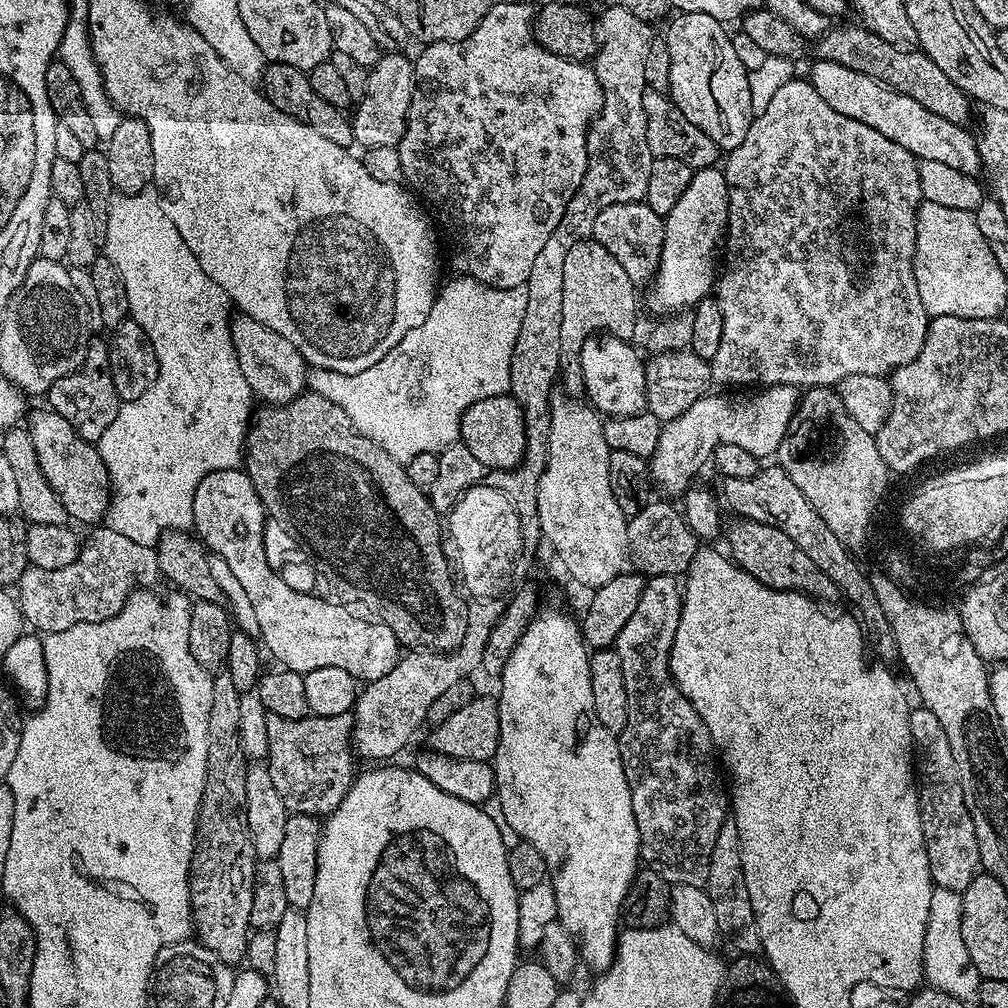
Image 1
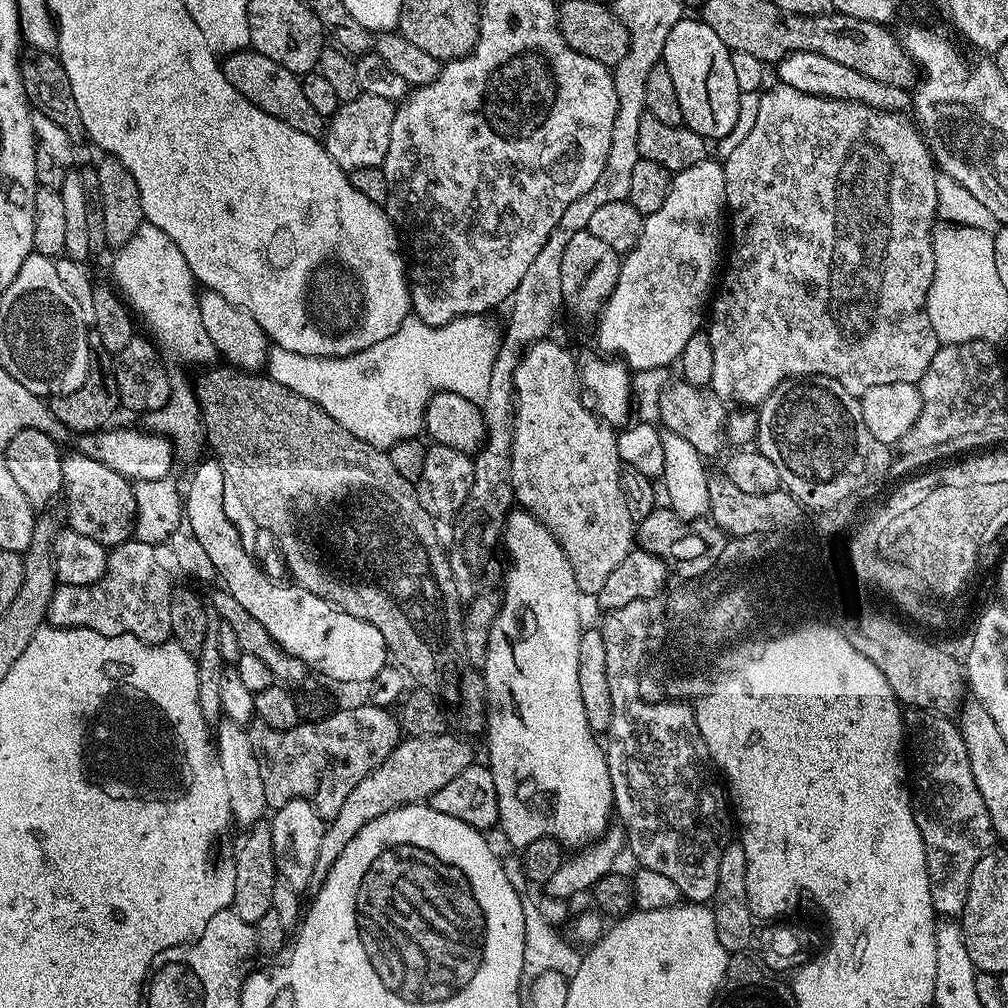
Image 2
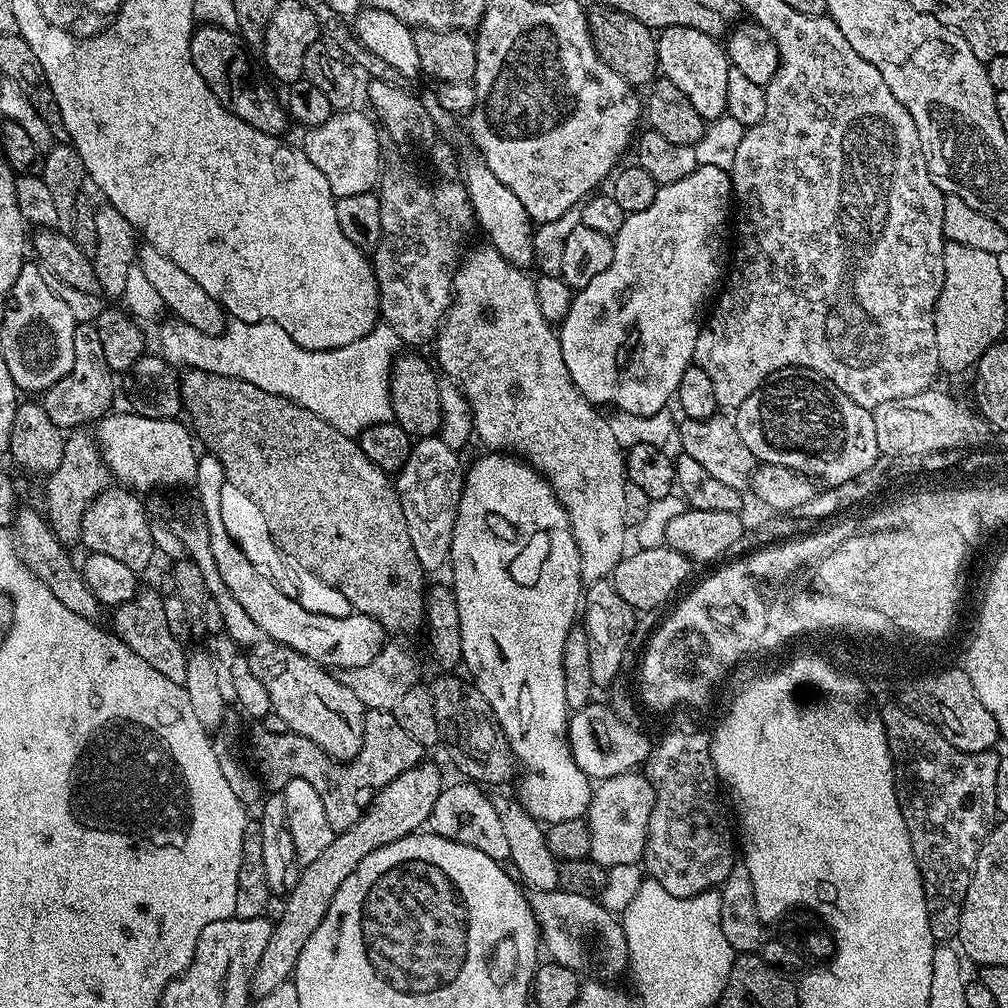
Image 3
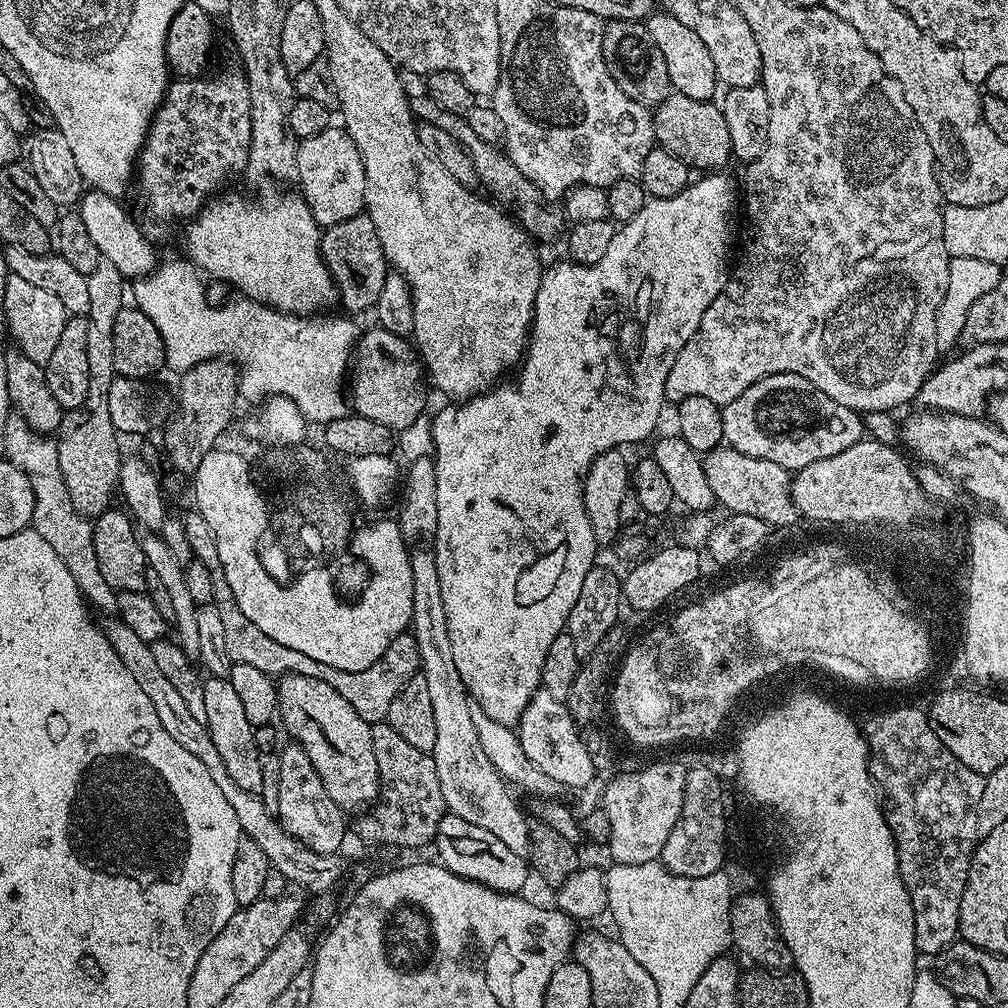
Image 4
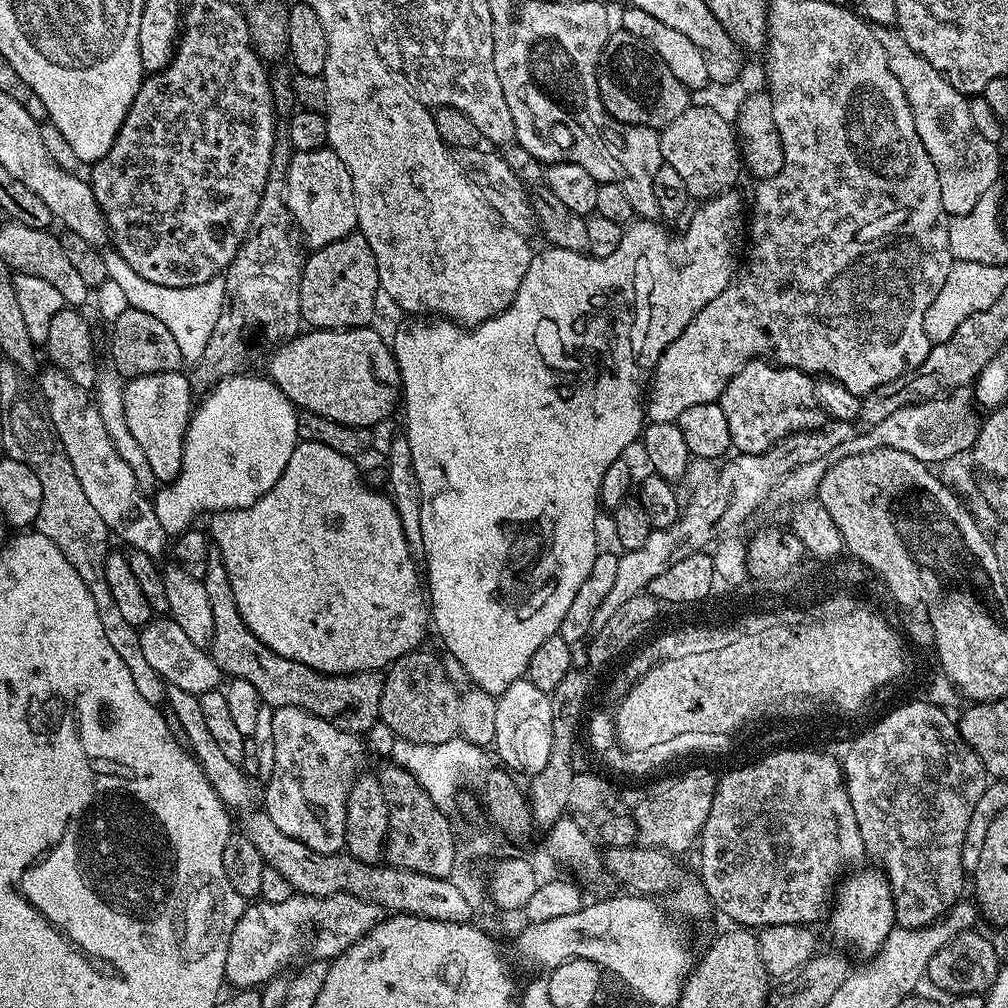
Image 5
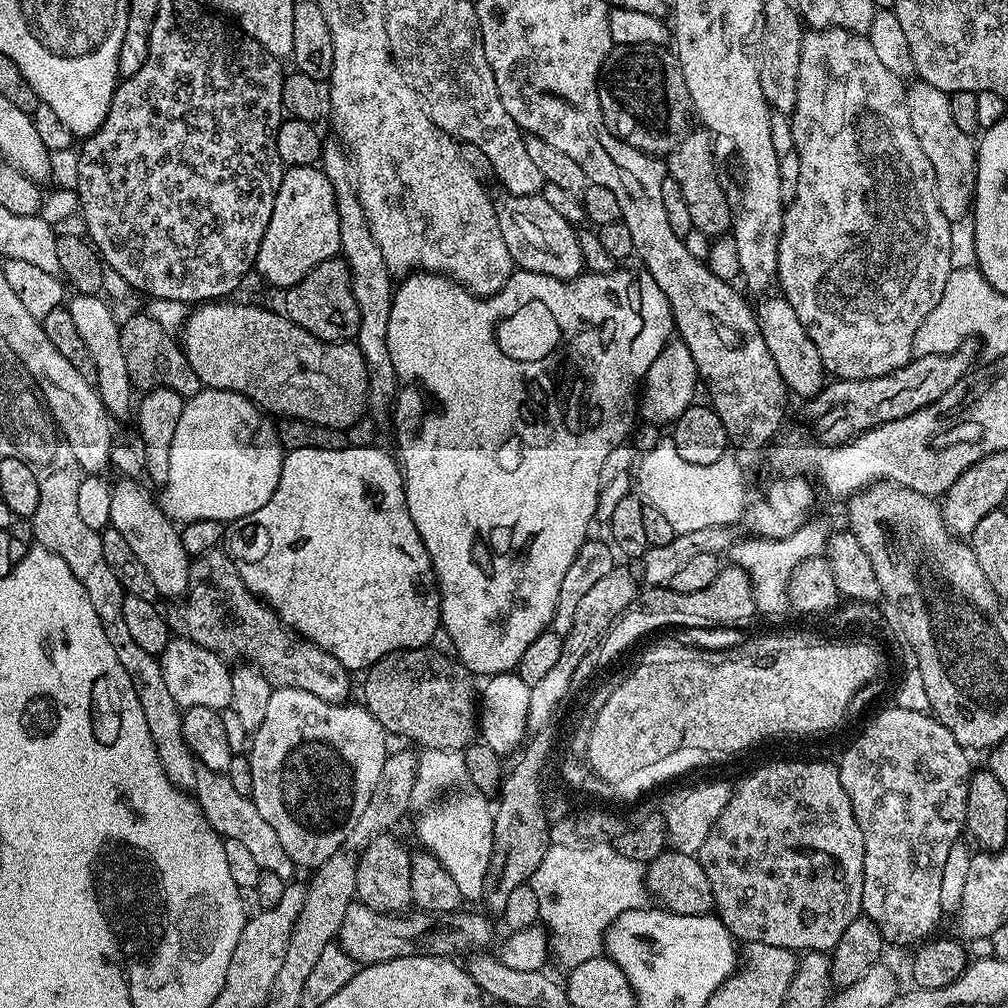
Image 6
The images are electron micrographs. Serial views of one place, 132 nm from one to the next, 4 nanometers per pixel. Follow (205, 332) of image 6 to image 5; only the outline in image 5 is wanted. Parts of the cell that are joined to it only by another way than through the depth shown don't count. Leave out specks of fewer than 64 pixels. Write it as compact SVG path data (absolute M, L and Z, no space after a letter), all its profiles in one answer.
M369 326L367 328L345 328L343 330L304 330L301 331L299 336L295 336L293 340L287 340L284 344L279 345L275 349L276 352L272 357L269 355L268 371L266 376L272 380L278 386L278 389L282 390L286 398L290 400L297 409L305 412L313 412L318 414L322 418L330 418L334 422L339 424L345 424L346 426L358 426L359 428L367 428L369 430L375 429L375 424L380 424L392 411L397 411L398 405L402 400L402 389L400 387L400 367L396 361L396 355L392 353L389 341L383 340L378 333L375 332L375 327Z

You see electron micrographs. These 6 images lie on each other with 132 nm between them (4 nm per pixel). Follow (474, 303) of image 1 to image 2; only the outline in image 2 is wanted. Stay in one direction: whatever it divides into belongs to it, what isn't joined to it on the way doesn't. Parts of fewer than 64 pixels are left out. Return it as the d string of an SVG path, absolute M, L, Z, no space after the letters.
M484 314L459 316L445 324L435 325L409 318L398 330L394 330L394 334L390 334L390 338L374 342L374 346L358 354L338 358L294 354L294 350L273 347L268 353L266 374L274 382L286 386L286 390L294 390L294 394L302 394L302 398L326 410L326 414L330 414L342 430L350 430L354 438L362 438L362 442L370 446L387 450L424 432L424 411L428 399L436 392L462 394L462 398L477 402L482 402L486 394L490 394L490 374L494 370L502 336L499 331L496 333L495 326L488 319Z

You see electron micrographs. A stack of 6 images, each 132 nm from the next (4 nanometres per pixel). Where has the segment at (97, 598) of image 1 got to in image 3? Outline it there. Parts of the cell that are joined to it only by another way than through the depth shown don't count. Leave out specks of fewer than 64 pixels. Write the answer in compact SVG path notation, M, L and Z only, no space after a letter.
M137 591L136 597L130 602L120 604L112 615L111 631L123 644L130 646L142 662L150 662L154 670L160 674L166 674L172 682L184 685L186 682L186 662L188 652L185 645L170 631L170 622L166 622L166 610L164 609L164 597L158 591L144 592Z

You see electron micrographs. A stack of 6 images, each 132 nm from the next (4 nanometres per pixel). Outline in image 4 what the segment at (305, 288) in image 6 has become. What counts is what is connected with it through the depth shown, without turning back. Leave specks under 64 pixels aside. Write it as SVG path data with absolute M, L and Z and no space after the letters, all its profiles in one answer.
M361 214L323 229L320 252L323 253L324 264L336 283L339 303L344 303L344 308L348 311L345 313L356 314L352 312L364 312L367 308L368 311L375 309L382 294L382 286L386 286L390 265L384 257L378 230L374 230L371 218Z

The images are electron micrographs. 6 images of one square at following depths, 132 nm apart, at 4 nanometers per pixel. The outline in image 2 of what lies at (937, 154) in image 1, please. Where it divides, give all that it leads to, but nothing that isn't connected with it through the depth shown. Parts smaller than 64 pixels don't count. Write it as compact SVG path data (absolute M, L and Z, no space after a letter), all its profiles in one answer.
M789 52L779 60L775 68L777 76L775 79L779 83L794 90L802 90L811 96L825 96L831 100L853 100L883 112L903 113L910 104L909 89L866 78L866 74L858 74L858 70L842 66L842 62L834 62L834 58L826 58L817 52Z

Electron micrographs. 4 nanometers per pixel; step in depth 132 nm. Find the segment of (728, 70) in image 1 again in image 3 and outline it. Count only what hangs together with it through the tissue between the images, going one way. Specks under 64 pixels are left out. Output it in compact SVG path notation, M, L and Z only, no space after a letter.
M670 26L659 29L656 49L663 79L674 82L674 86L690 98L690 106L698 110L704 121L717 120L727 113L726 78L730 65L725 45L717 37L702 34L702 30L690 26Z

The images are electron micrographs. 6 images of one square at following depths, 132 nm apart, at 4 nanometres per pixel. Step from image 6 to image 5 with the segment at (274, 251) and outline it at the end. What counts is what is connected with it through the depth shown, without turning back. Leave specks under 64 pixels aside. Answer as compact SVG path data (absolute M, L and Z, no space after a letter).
M325 146L318 150L293 151L288 164L284 200L303 243L308 243L309 249L330 246L330 242L338 242L338 238L346 238L357 231L354 182L346 162L342 162L332 148Z

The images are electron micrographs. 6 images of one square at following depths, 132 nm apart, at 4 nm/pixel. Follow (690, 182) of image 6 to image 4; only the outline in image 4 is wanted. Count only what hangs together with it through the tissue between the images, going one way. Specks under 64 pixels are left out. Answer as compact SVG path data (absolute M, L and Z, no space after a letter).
M673 91L672 95L656 105L652 112L652 125L656 144L682 158L689 169L720 170L727 160L733 159L730 129L726 127L723 107L712 100L686 98L686 94Z

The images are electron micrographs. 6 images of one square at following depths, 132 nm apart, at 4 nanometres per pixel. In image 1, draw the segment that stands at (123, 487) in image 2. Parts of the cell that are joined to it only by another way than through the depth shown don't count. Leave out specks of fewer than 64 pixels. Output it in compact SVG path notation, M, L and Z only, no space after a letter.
M47 406L41 408L41 412L36 412L33 416L31 413L26 420L30 442L34 442L38 466L42 466L46 482L50 482L62 506L66 506L69 521L77 525L99 525L107 517L108 503L112 500L112 485L108 483L108 471L100 457L100 449L93 441L83 440L74 426L70 426L70 422L62 418L62 414L53 412Z

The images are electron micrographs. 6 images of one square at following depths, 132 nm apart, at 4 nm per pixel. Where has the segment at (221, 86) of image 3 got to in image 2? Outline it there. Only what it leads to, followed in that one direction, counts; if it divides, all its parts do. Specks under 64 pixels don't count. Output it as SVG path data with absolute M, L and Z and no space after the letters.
M245 50L225 55L222 67L230 86L238 90L254 106L258 106L266 114L286 122L286 126L294 126L294 130L302 130L302 134L323 137L326 131L326 117L318 114L310 101L302 94L300 76L297 73L286 70L286 66L278 66L274 58L266 58L266 54L255 50Z

